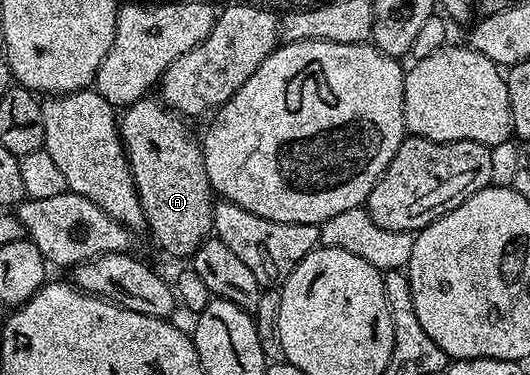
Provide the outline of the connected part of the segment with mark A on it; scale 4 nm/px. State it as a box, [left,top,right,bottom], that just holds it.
[120,99,215,258]

